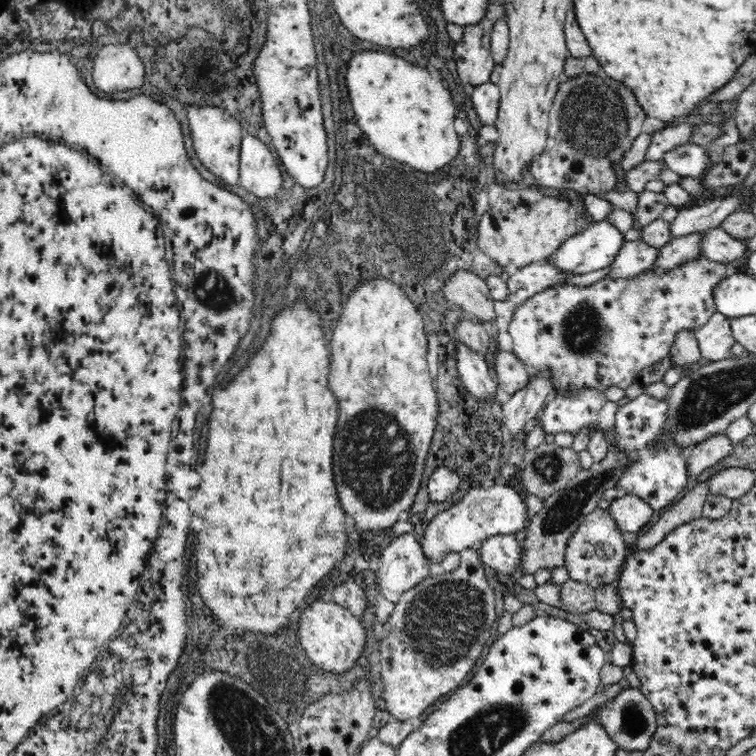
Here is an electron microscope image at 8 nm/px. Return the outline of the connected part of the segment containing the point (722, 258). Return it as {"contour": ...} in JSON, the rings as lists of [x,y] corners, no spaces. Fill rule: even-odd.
{"contour":[[[714,228],[708,230],[702,238],[702,252],[700,256],[706,256],[714,262],[722,262],[722,264],[732,264],[738,262],[740,258],[750,258],[746,256],[746,248],[748,248],[748,240],[736,240],[732,238],[732,234],[728,234],[724,228]]]}

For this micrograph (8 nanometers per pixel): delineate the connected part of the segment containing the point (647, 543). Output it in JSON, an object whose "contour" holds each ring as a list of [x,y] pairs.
{"contour":[[[708,484],[694,486],[676,506],[672,506],[666,514],[662,514],[652,528],[646,528],[646,534],[640,534],[636,546],[638,550],[650,550],[660,544],[668,532],[676,530],[682,524],[688,524],[696,518],[704,516],[704,504],[708,496]]]}

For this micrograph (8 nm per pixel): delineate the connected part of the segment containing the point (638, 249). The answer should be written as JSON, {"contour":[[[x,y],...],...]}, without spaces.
{"contour":[[[642,240],[624,242],[622,250],[618,252],[616,260],[610,266],[608,278],[634,278],[646,270],[652,270],[658,256],[660,250],[644,244]]]}

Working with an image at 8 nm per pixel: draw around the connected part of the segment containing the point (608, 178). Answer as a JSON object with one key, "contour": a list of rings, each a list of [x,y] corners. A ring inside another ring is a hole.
{"contour":[[[582,72],[574,78],[564,78],[558,86],[554,102],[550,106],[550,128],[560,130],[562,142],[574,150],[574,162],[562,152],[558,152],[556,162],[552,152],[542,152],[540,158],[532,160],[530,174],[536,178],[538,186],[560,188],[560,190],[578,190],[580,194],[598,194],[600,190],[608,192],[616,188],[616,172],[614,162],[618,164],[634,140],[642,136],[644,130],[644,114],[642,104],[636,96],[622,84],[608,78],[600,78],[596,74]],[[562,158],[562,164],[560,164]]]}

